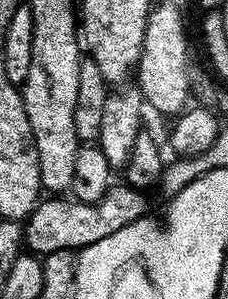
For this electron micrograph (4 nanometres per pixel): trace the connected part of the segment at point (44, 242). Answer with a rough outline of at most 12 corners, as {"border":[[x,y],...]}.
{"border":[[117,182],[94,204],[42,199],[24,247],[44,258],[131,226],[149,208]]}

